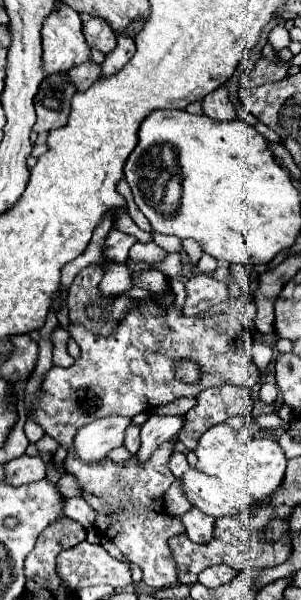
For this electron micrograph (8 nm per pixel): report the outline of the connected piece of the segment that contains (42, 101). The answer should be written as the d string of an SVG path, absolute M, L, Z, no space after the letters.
M54 75L54 77L44 77L36 97L34 97L34 107L38 121L34 125L34 131L50 131L64 127L68 121L70 113L70 99L74 95L74 85L66 79L66 75Z

